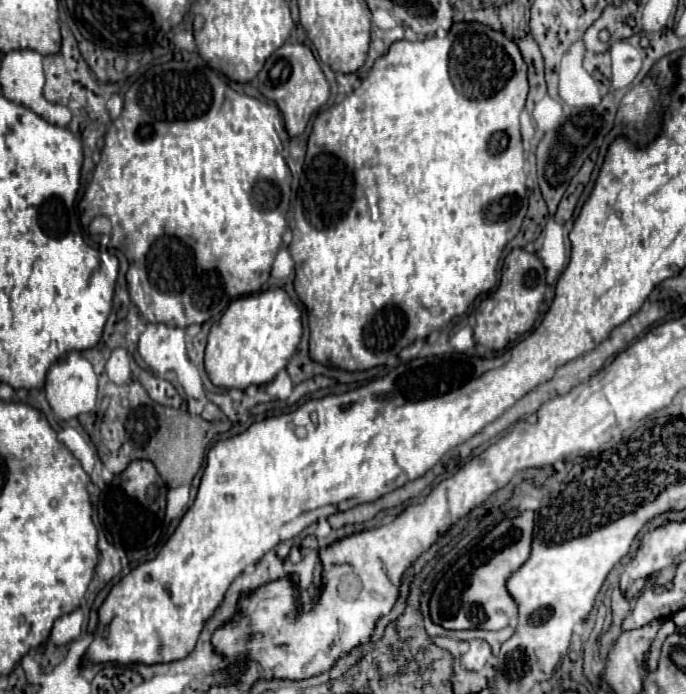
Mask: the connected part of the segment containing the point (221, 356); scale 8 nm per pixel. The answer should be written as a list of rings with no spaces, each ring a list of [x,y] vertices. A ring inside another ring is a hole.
[[[268,289],[238,297],[210,329],[204,357],[206,373],[216,387],[224,389],[244,391],[250,385],[270,383],[294,355],[300,337],[300,309],[290,301],[284,289]]]

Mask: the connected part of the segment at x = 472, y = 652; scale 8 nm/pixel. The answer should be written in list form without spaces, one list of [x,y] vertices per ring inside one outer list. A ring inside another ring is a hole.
[[[474,639],[474,641],[470,641],[468,653],[462,655],[462,663],[470,671],[480,671],[488,663],[490,655],[492,655],[490,645],[486,641],[482,641],[482,639]]]

